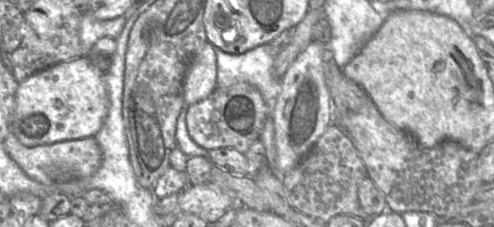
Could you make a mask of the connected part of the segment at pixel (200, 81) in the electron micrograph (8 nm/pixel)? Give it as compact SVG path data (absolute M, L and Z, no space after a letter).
M207 40L192 56L183 82L186 106L208 97L216 88L217 60L214 46Z

